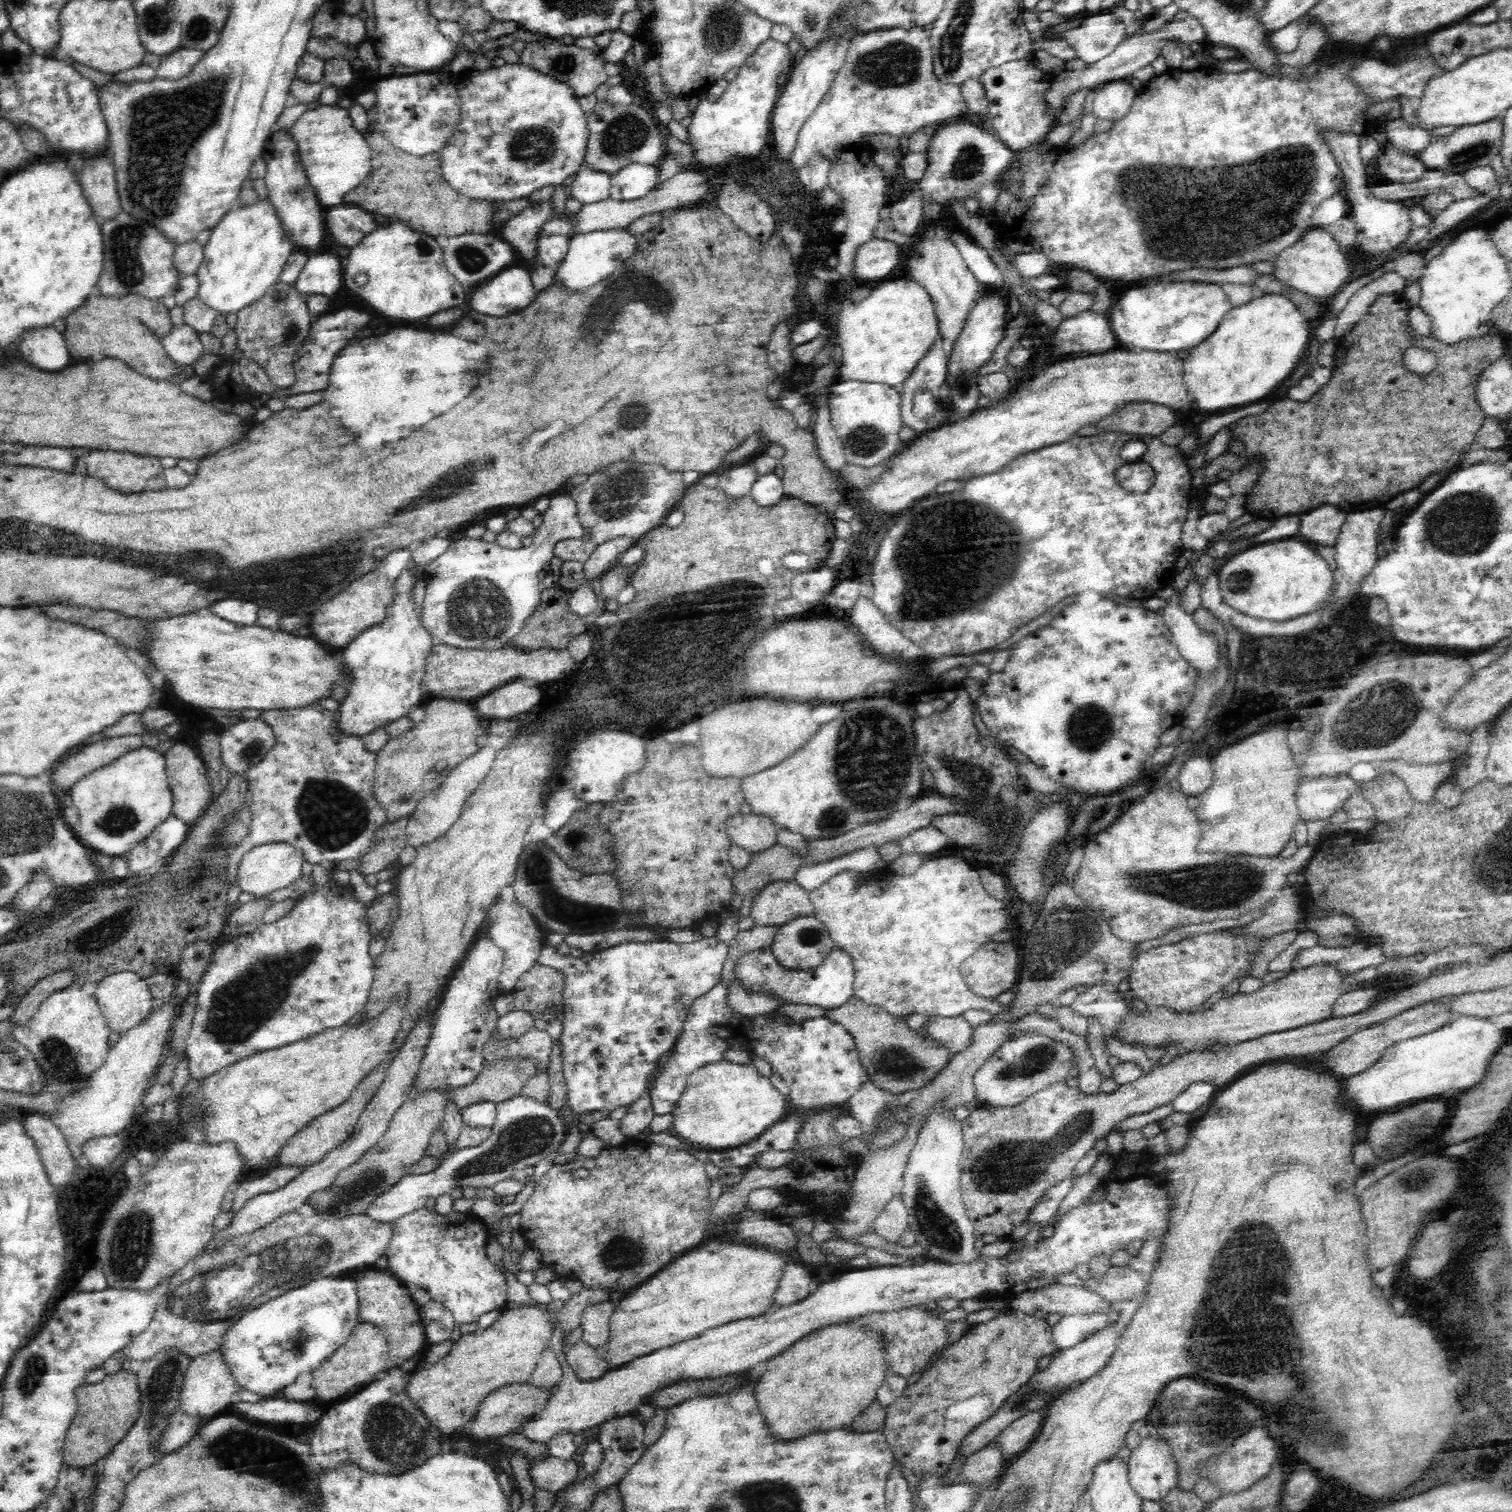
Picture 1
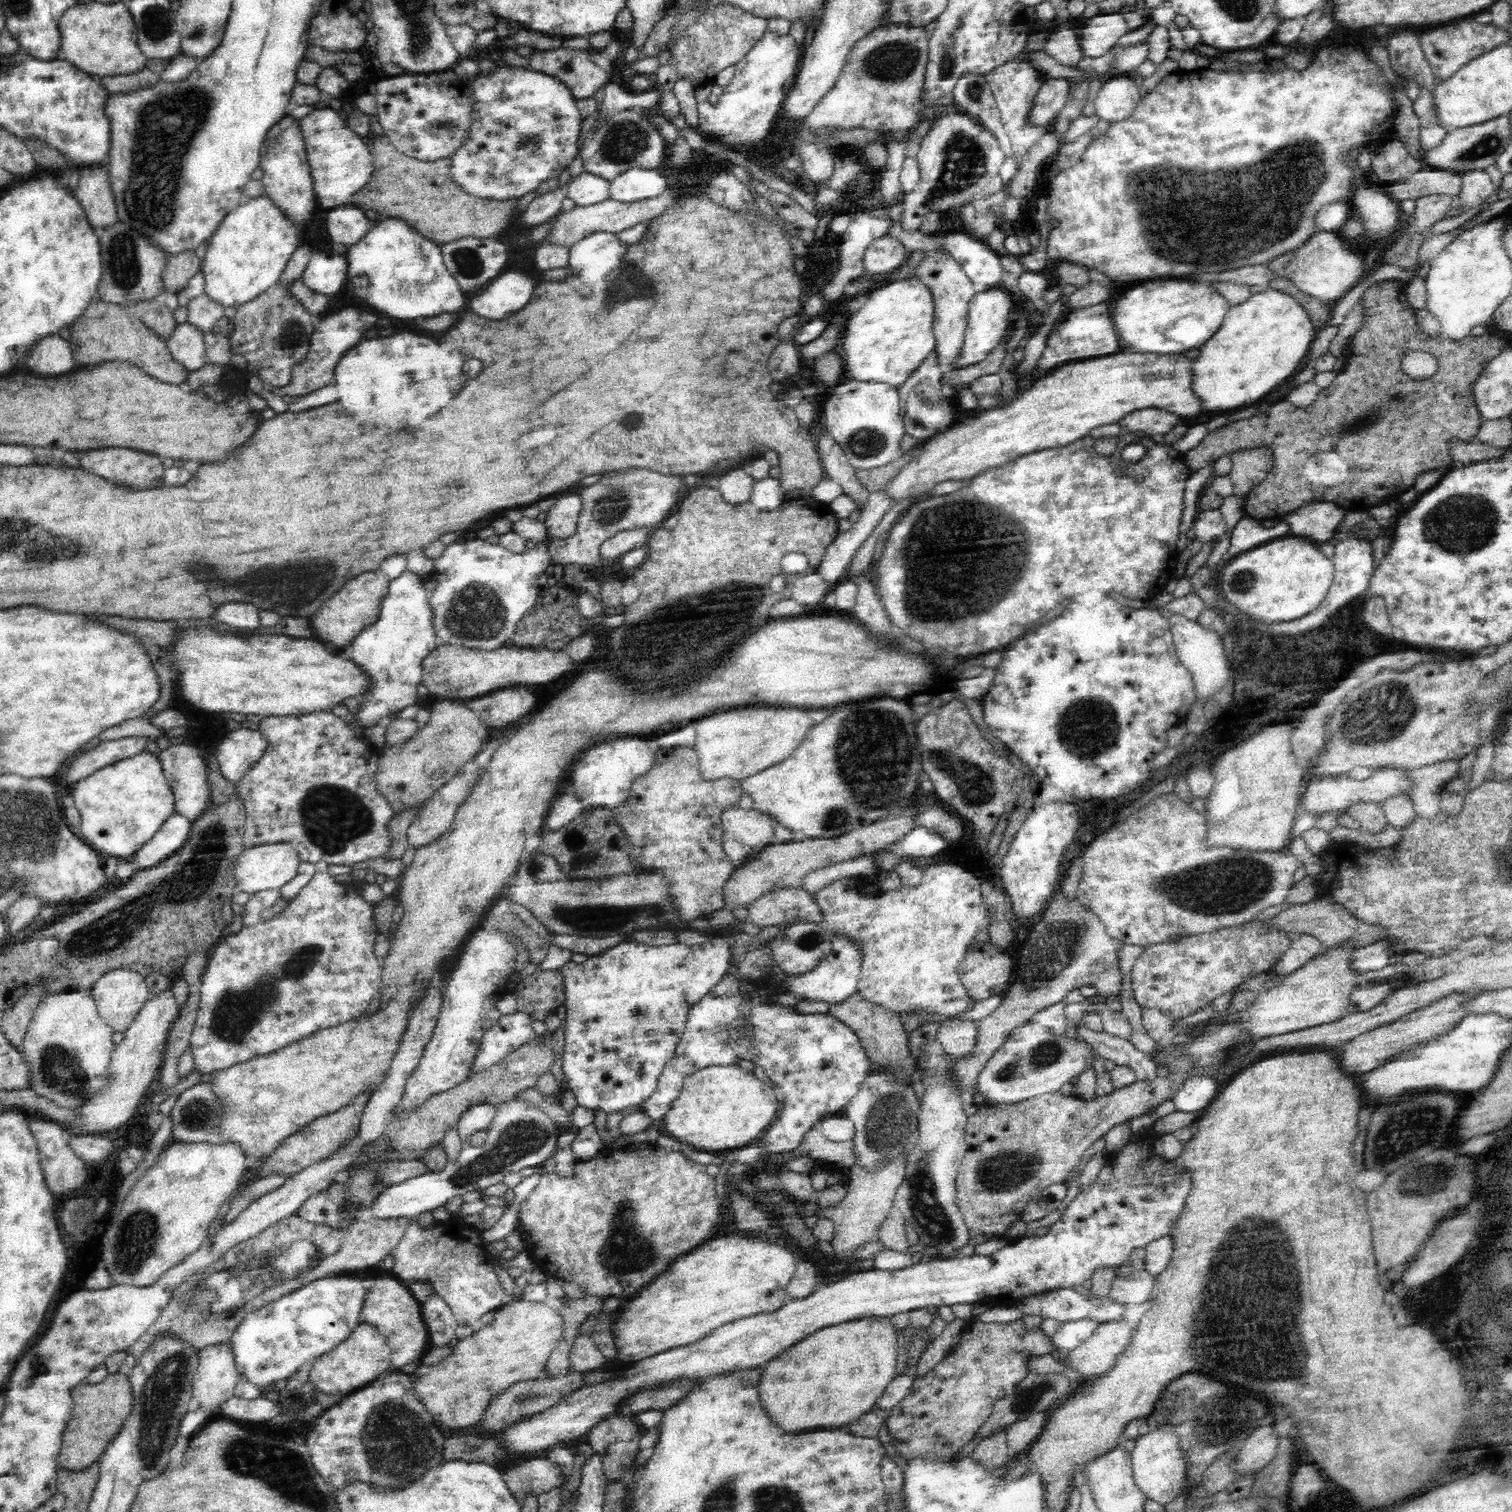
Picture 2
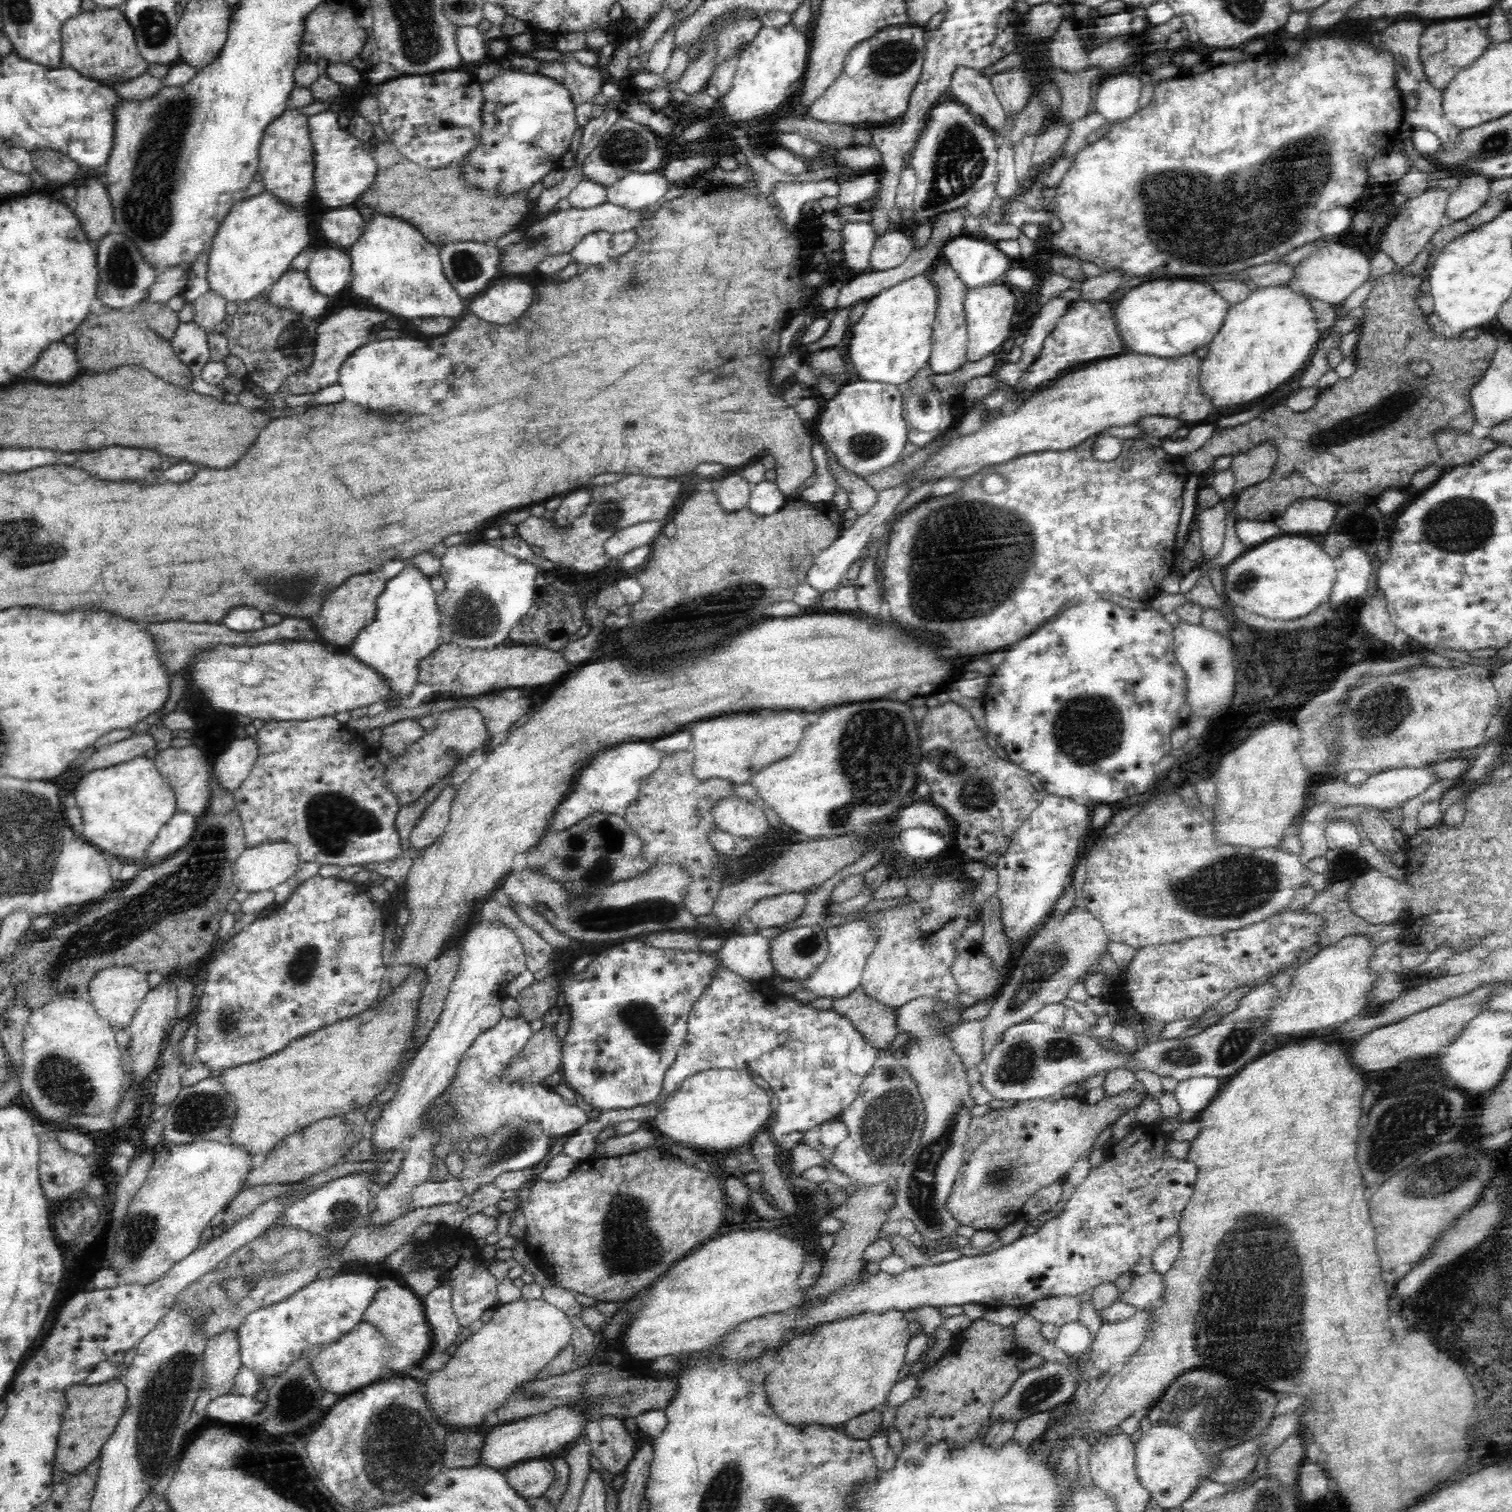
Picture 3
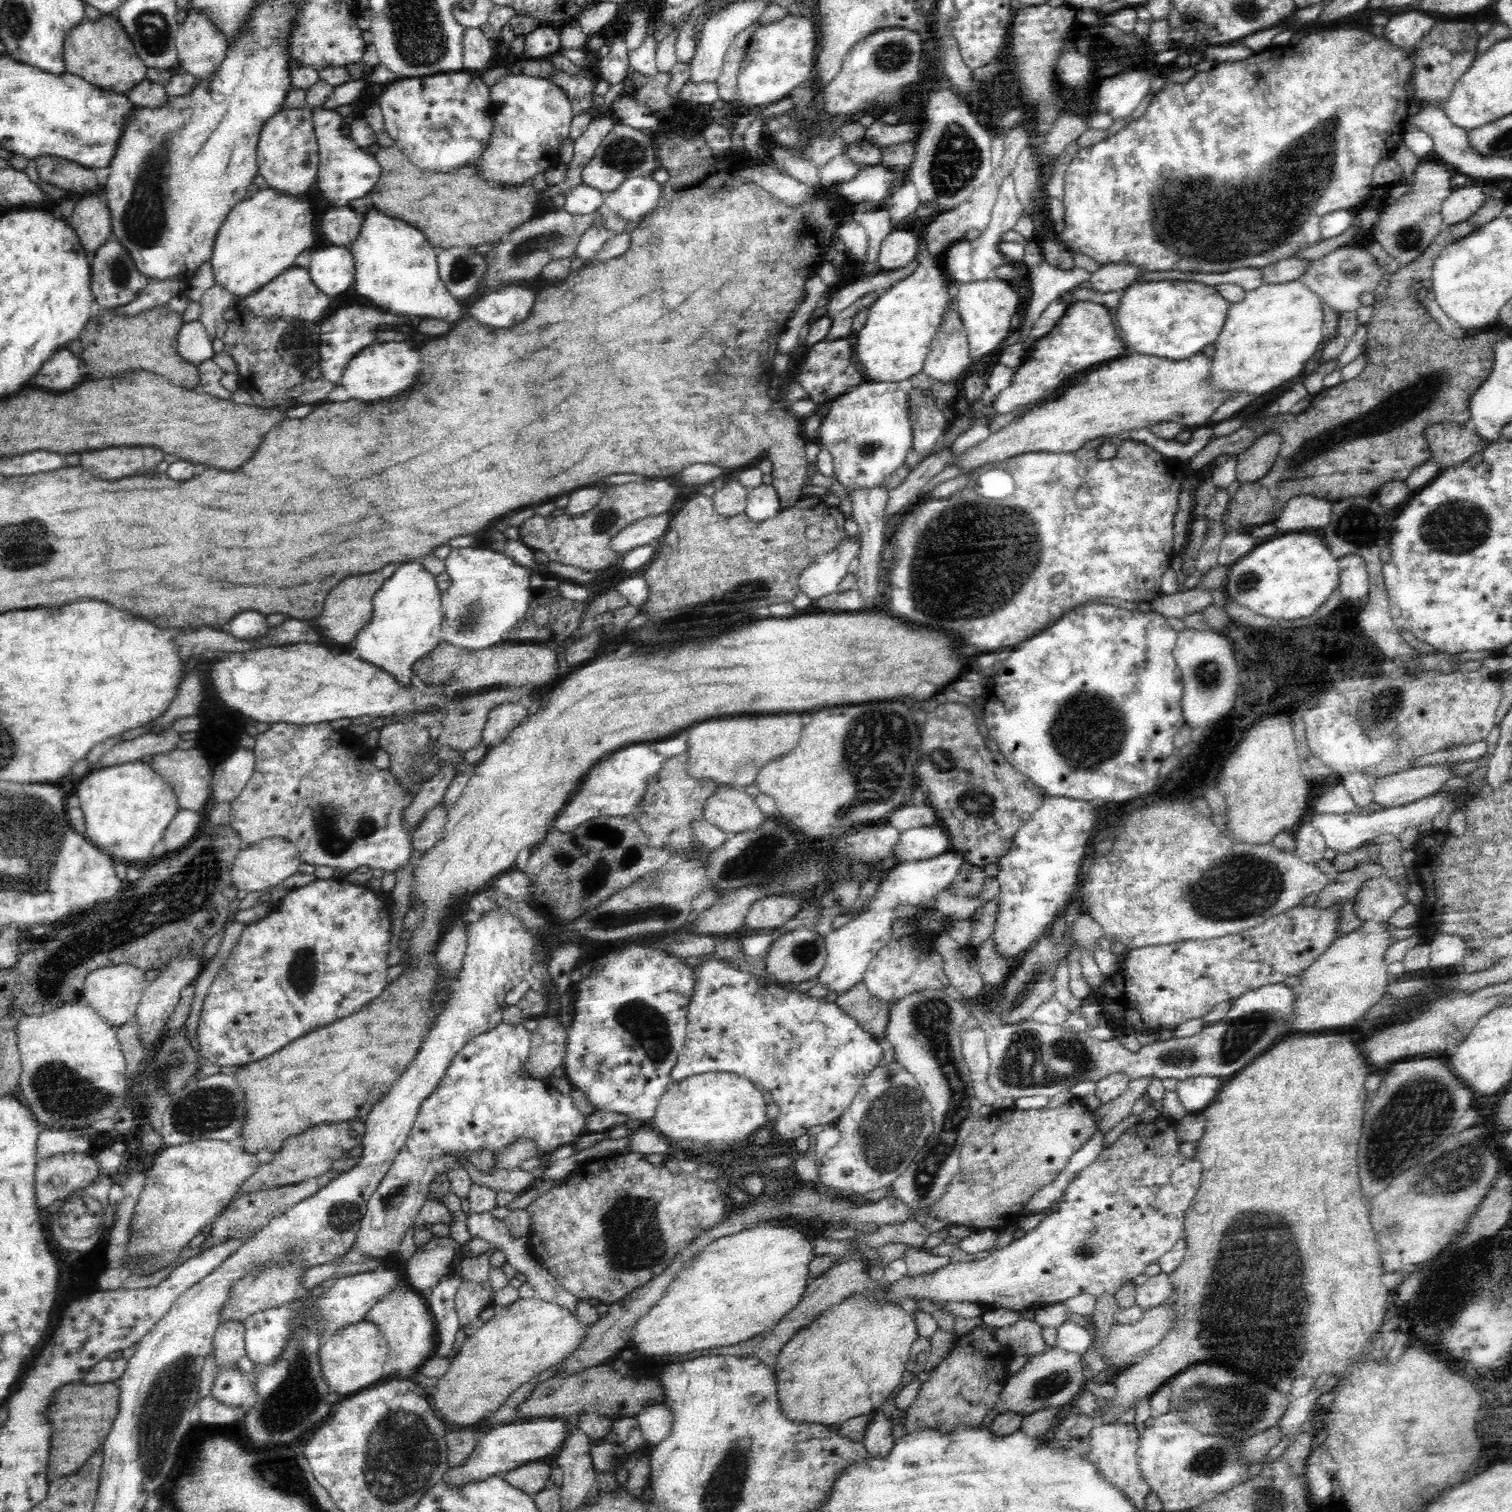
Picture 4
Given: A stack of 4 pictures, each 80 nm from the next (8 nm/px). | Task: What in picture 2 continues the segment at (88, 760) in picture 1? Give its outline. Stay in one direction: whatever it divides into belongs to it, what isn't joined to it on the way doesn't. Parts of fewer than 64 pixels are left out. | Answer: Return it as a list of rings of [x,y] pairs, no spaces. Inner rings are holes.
[[[132,736],[102,742],[84,752],[82,756],[73,758],[74,762],[68,766],[68,772],[64,772],[64,778],[74,780],[75,785],[100,768],[114,764],[118,760],[124,760],[125,757],[136,756],[136,753],[144,752],[148,739],[145,736]]]

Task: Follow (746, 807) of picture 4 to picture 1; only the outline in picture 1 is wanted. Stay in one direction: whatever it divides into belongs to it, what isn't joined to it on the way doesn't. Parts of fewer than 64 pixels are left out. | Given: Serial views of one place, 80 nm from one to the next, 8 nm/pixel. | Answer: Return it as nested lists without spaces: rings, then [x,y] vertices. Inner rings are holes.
[[[739,812],[727,820],[729,839],[738,847],[755,854],[774,846],[781,829],[770,817]]]

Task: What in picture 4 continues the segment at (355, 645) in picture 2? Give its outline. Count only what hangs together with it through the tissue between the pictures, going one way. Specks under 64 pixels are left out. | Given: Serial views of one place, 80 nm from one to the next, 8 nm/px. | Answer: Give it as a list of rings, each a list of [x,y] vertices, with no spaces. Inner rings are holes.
[[[421,559],[404,562],[396,568],[392,578],[384,582],[384,588],[376,592],[372,599],[373,615],[368,624],[360,629],[356,640],[350,647],[358,658],[375,664],[384,669],[394,679],[406,687],[410,686],[410,677],[413,674],[413,664],[423,656],[435,650],[441,644],[441,624],[443,612],[441,611],[441,590],[436,585],[436,578],[424,566]]]

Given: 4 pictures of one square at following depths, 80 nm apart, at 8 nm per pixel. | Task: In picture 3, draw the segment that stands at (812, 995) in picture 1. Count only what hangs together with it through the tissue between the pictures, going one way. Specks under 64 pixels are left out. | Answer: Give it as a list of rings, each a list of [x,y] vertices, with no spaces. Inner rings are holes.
[[[848,923],[843,927],[827,927],[827,941],[829,949],[824,962],[818,966],[812,976],[802,977],[802,984],[806,990],[812,990],[818,994],[818,998],[844,999],[861,986],[861,978],[868,960],[869,953],[873,950],[875,934],[871,926],[864,923]]]

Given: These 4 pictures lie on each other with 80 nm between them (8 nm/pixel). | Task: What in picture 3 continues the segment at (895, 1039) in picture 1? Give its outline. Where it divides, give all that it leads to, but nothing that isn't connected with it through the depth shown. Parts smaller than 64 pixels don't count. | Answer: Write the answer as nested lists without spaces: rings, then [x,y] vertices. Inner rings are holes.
[[[861,986],[844,999],[834,1000],[832,1010],[856,1027],[873,1048],[880,1048],[882,1052],[889,1052],[887,1046],[899,1033],[896,1010],[870,999]]]

